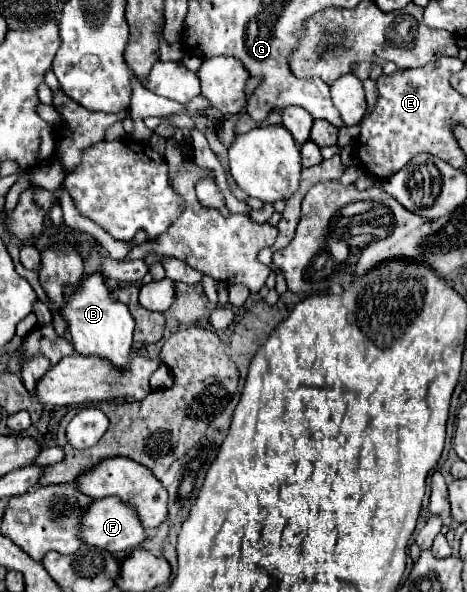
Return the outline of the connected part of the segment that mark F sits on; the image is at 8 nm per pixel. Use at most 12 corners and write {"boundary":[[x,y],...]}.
{"boundary":[[116,496],[94,500],[80,540],[116,552],[146,534],[132,506]]}

